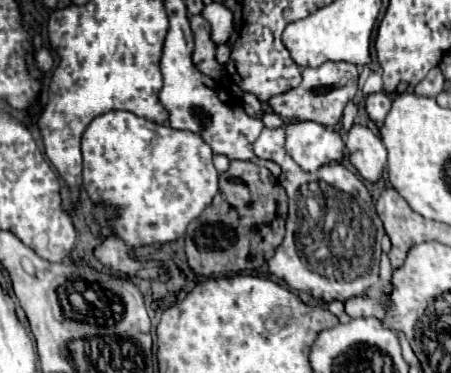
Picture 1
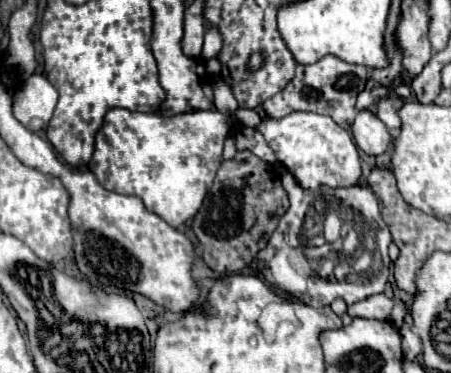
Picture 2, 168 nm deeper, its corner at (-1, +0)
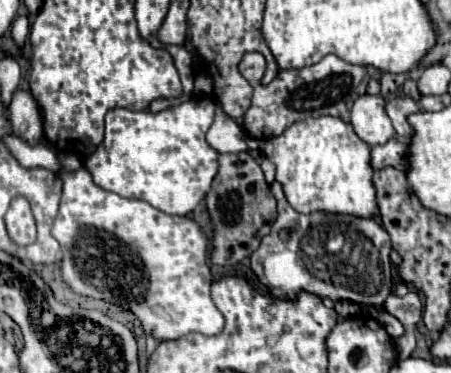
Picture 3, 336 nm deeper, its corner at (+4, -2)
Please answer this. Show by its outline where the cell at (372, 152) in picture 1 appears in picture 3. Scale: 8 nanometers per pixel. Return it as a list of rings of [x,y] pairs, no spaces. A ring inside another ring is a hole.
[[[362,95],[352,107],[354,133],[370,147],[384,145],[396,135],[384,105],[386,101],[380,95]]]

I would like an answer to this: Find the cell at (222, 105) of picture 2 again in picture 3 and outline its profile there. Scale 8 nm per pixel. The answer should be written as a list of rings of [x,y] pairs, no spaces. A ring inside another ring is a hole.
[[[216,103],[216,113],[214,113],[214,123],[210,131],[206,133],[206,141],[218,151],[218,153],[238,153],[238,151],[248,151],[244,139],[242,139],[242,129],[240,125],[228,117],[222,109],[220,103]]]

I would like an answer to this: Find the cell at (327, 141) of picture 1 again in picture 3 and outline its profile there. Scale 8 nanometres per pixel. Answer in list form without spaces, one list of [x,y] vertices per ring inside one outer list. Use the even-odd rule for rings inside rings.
[[[312,117],[296,121],[282,135],[262,139],[260,153],[276,165],[276,181],[282,183],[288,203],[298,213],[328,211],[358,217],[374,217],[378,213],[372,187],[374,171],[368,163],[370,147],[342,119]]]

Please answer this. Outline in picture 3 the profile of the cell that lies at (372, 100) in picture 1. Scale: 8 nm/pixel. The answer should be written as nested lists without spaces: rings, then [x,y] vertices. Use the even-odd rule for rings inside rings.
[[[394,97],[394,99],[390,99],[386,103],[386,113],[388,113],[388,117],[390,117],[390,121],[392,121],[392,125],[394,125],[396,133],[398,133],[398,139],[402,139],[404,143],[412,135],[412,129],[408,125],[406,117],[410,113],[418,113],[418,111],[420,109],[418,109],[418,105],[416,105],[416,101],[412,97]]]

